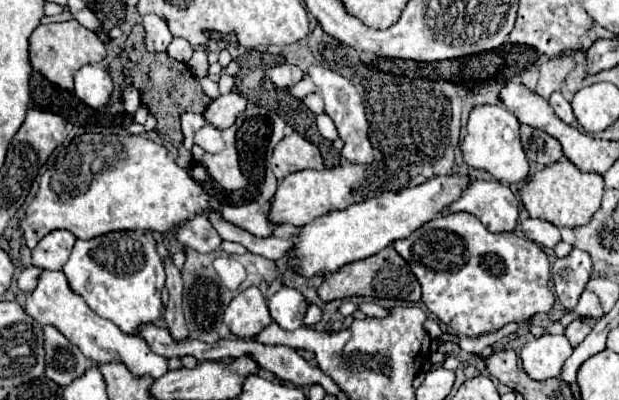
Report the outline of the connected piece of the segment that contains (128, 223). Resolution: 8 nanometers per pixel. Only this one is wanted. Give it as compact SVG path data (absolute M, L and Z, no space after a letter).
M85 133L75 137L69 147L57 153L53 167L45 171L39 183L35 199L29 203L25 217L21 221L21 231L25 235L27 247L33 249L49 231L67 229L79 239L93 239L111 231L125 229L145 229L165 233L179 227L191 219L191 215L211 211L209 195L203 187L189 175L187 169L179 167L167 147L155 143L143 135L103 135Z

